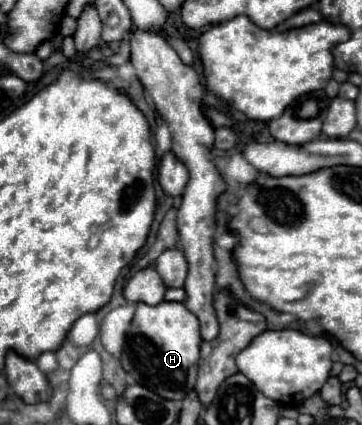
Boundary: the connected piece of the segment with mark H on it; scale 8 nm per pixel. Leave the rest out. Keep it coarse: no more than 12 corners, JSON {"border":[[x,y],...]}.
{"border":[[137,304],[125,368],[161,398],[197,382],[199,320]]}

